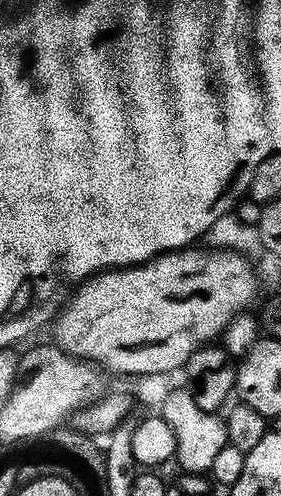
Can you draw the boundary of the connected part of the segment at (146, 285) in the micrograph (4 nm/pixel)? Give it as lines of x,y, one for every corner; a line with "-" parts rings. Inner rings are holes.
187,247
176,249
169,253
159,253
158,256
143,261
140,265
127,265
120,269
104,269
101,273
95,273
88,280
83,281
71,292
67,302
62,307
61,313
56,318
58,325
58,338
56,343
66,353
74,357
82,357
85,361
92,361
95,365
111,374
117,373
150,373
169,371
173,368
181,369
186,361
202,346
211,344
215,339
221,338
222,333
230,325
230,320
238,313
247,312
251,308
254,296
258,293
258,277
250,266
250,261
242,253
234,249
198,249
199,247

